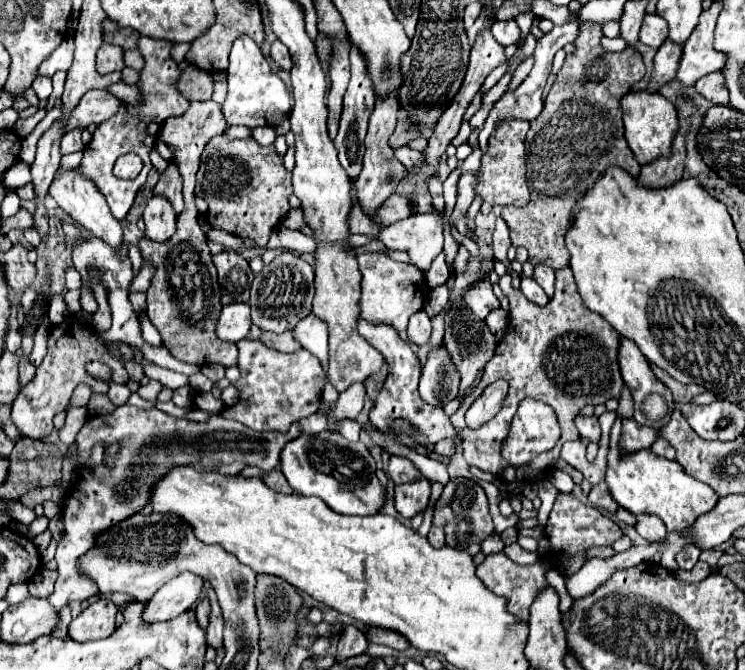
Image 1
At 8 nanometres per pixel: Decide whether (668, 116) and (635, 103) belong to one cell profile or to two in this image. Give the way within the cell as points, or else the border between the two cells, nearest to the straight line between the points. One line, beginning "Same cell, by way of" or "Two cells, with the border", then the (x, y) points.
Same cell, by way of (654, 100)

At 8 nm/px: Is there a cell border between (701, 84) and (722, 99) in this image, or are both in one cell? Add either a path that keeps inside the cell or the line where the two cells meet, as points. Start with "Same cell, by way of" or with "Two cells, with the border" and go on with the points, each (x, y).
Same cell, by way of (710, 92)

